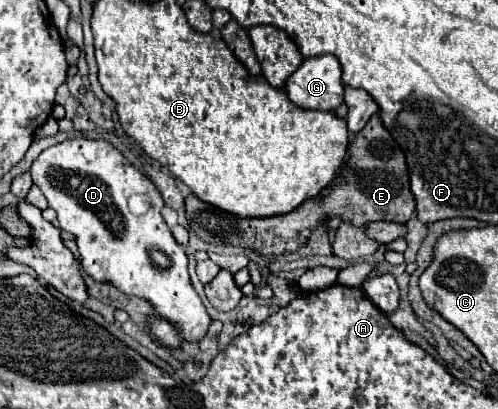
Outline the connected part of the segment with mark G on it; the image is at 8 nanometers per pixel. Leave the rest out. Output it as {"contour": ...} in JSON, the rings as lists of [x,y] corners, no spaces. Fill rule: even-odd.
{"contour":[[[334,55],[304,59],[288,77],[284,91],[288,99],[302,109],[334,111],[344,101],[344,83],[340,75],[342,69]]]}

